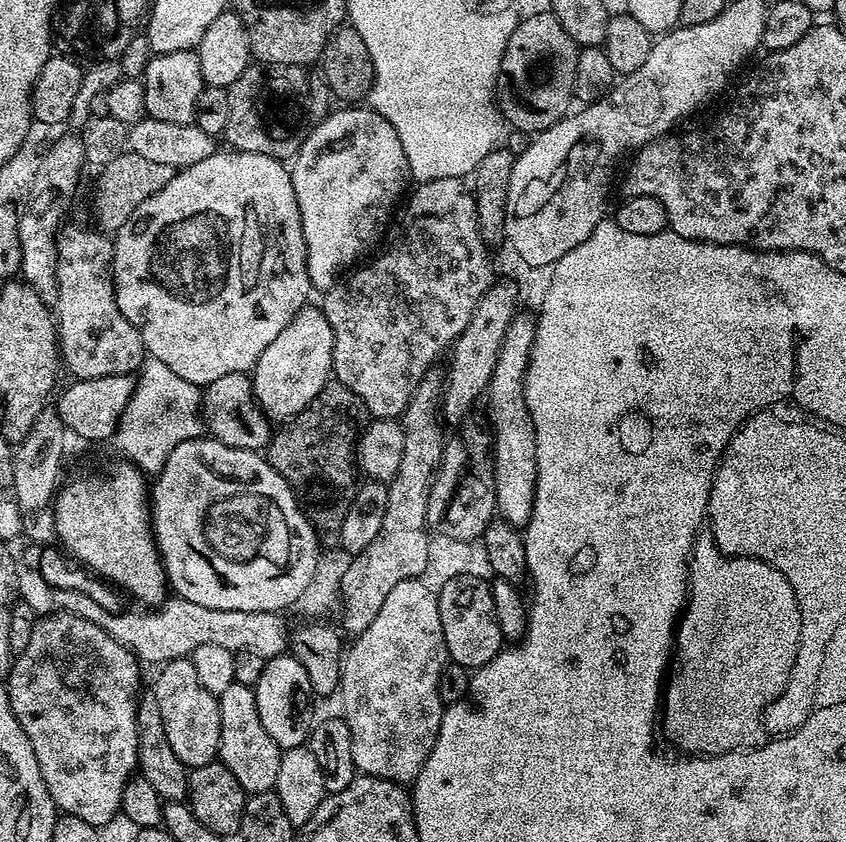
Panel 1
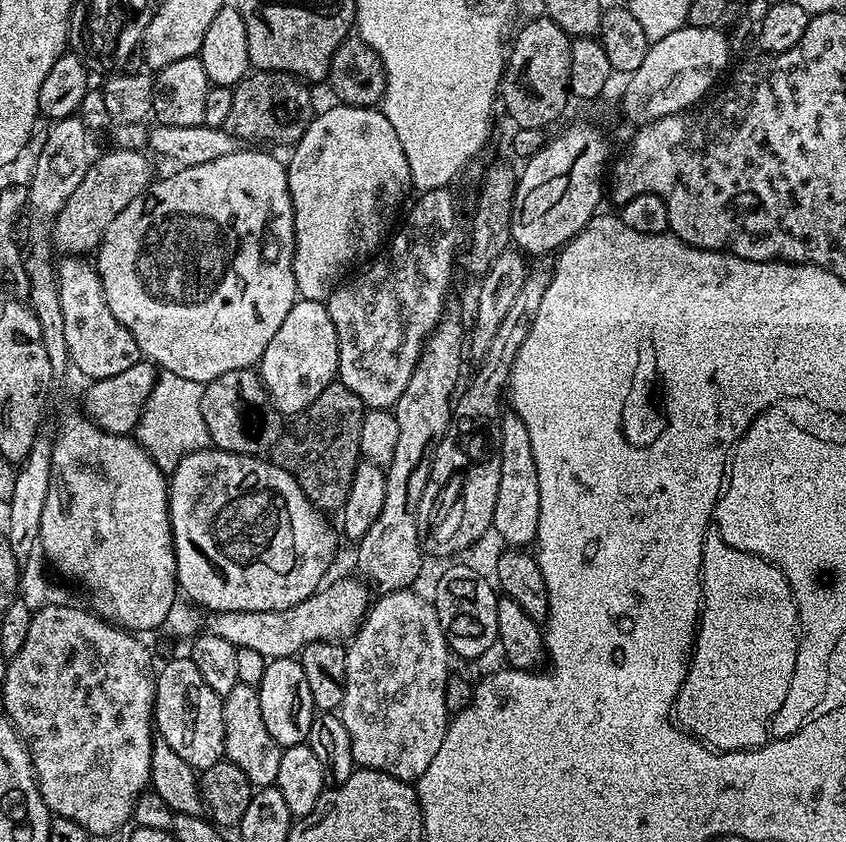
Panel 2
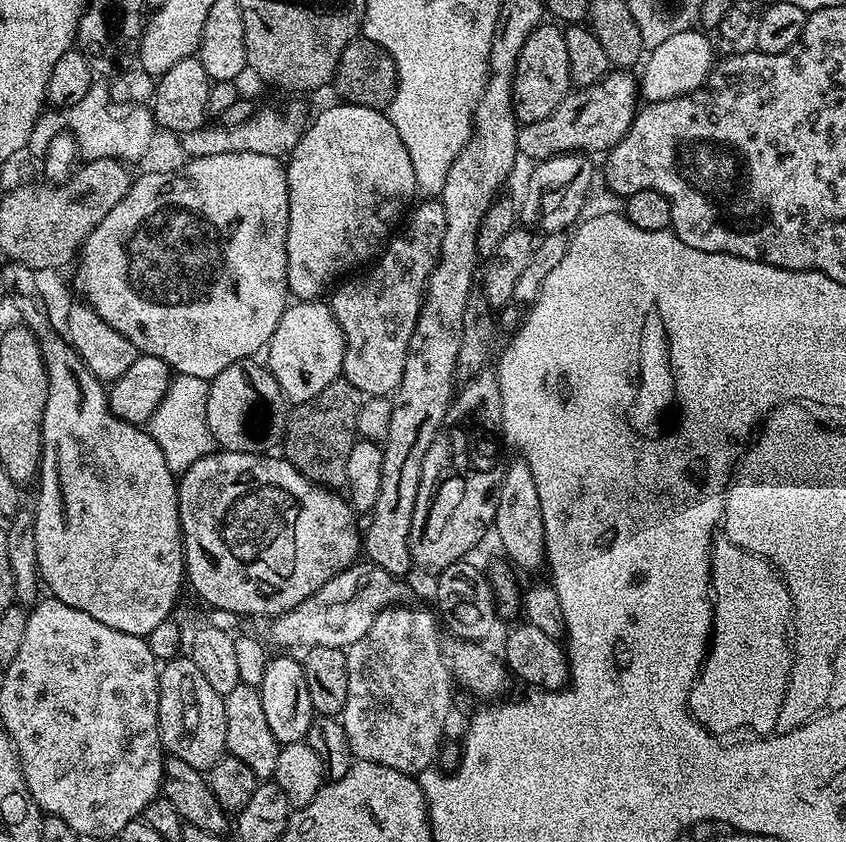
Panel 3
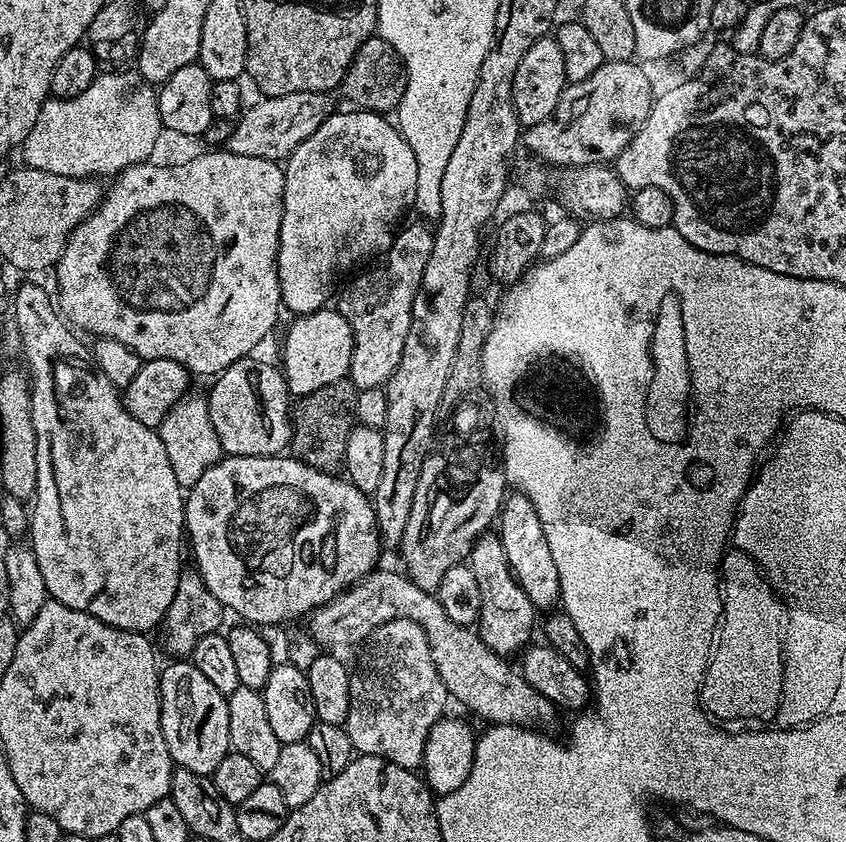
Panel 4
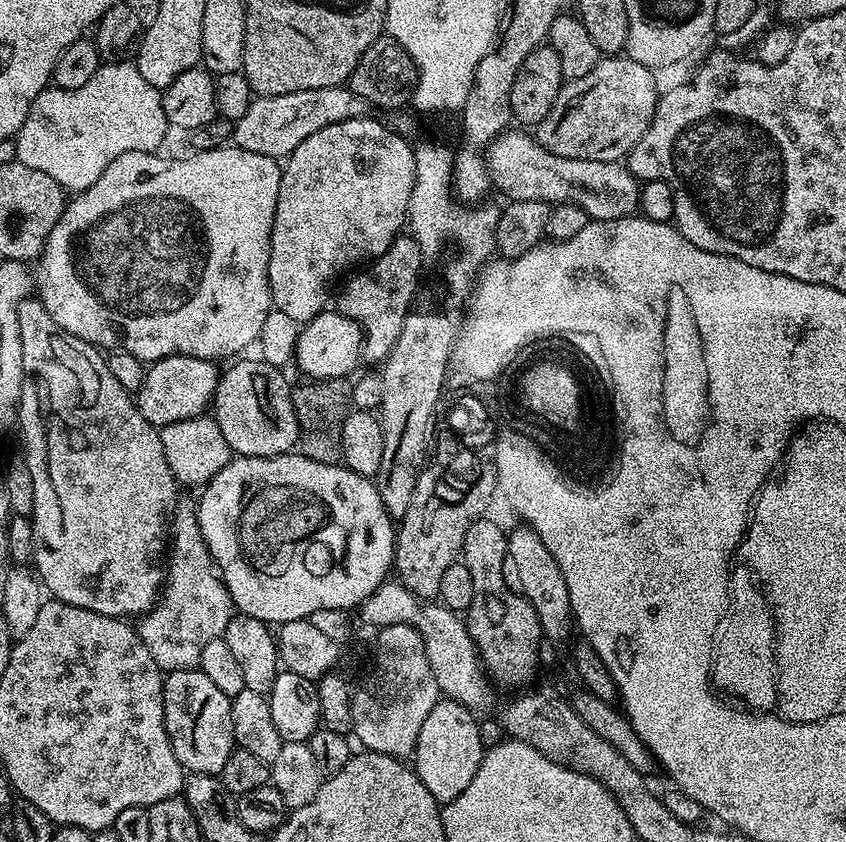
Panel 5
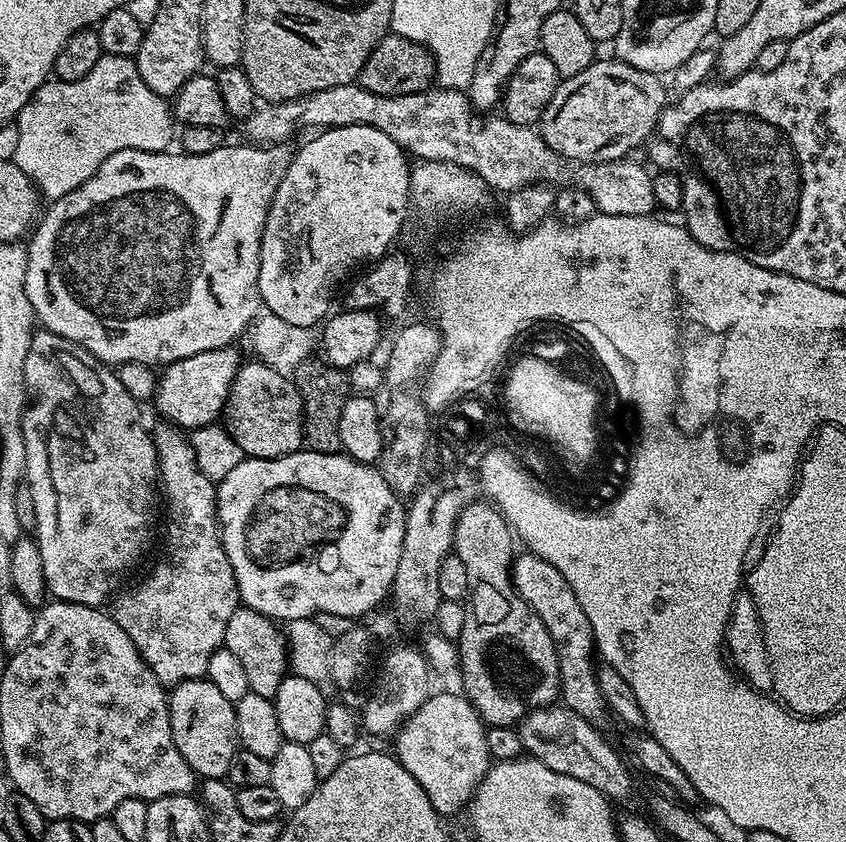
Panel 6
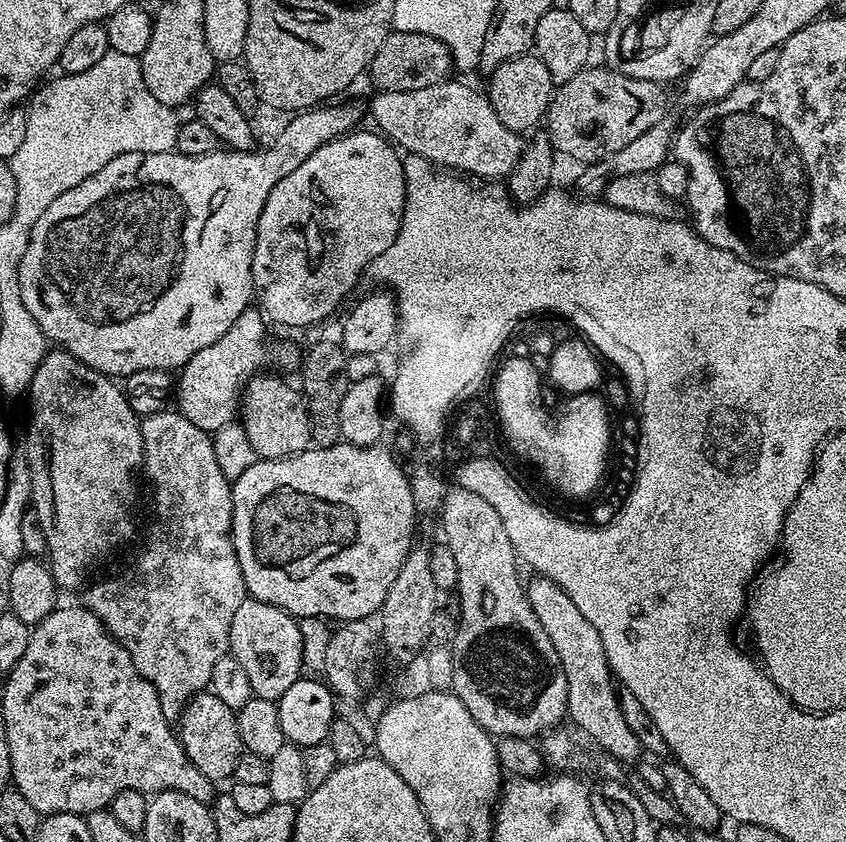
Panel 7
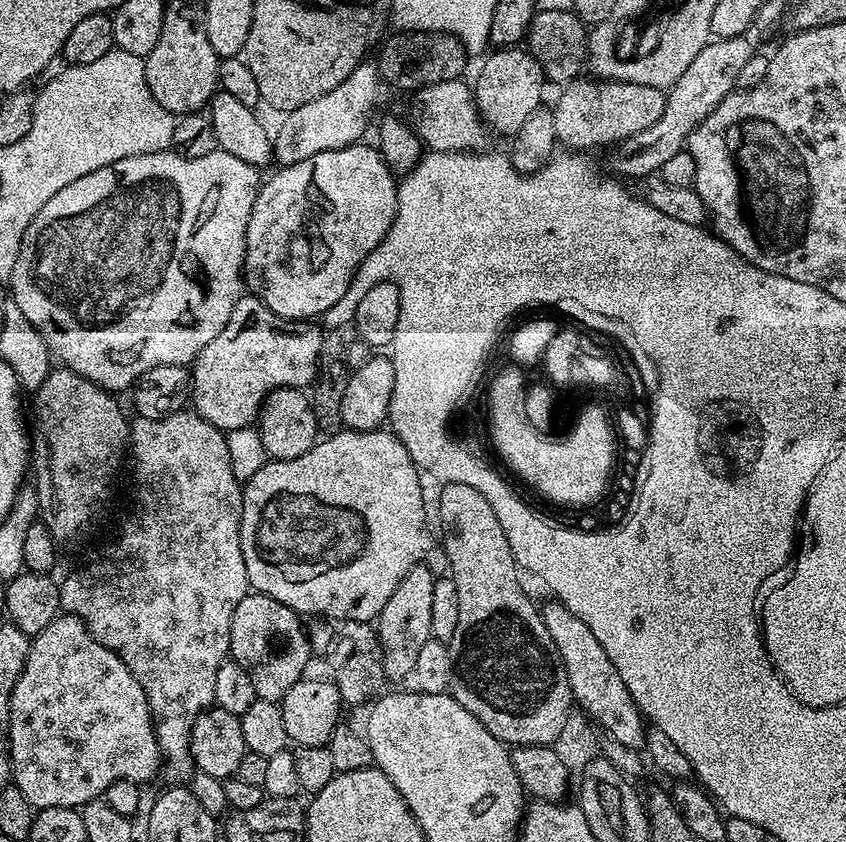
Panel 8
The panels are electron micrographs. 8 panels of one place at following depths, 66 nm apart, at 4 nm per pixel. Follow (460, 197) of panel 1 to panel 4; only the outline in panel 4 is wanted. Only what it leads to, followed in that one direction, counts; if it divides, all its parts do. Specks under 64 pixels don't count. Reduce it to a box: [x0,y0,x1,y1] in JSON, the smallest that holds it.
[338,223,433,390]

